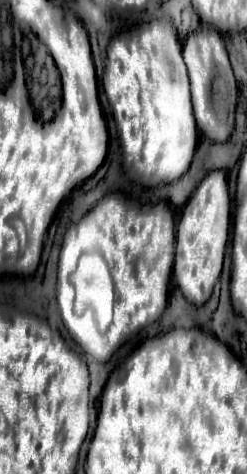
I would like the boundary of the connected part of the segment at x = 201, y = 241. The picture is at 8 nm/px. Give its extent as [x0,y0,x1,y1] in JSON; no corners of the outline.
[173,171,231,305]

